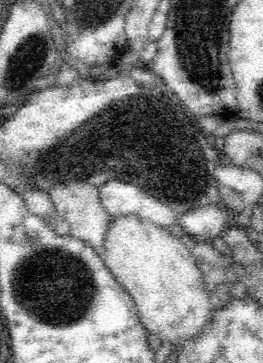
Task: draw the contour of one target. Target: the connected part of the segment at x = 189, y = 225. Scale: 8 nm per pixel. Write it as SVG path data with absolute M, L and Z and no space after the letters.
M216 205L195 207L178 215L177 223L182 226L186 239L202 235L210 242L231 223L231 213Z

